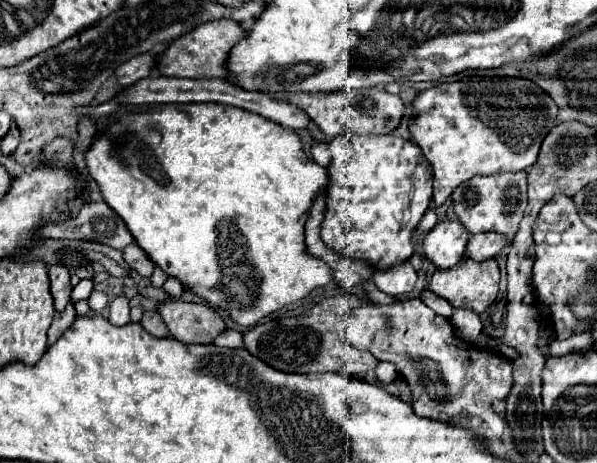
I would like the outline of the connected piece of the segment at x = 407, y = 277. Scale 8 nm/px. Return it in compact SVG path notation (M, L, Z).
M402 263L384 271L376 271L376 287L388 295L408 293L416 283L416 271L410 263Z

